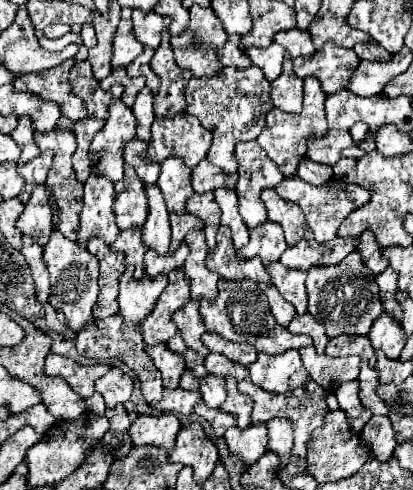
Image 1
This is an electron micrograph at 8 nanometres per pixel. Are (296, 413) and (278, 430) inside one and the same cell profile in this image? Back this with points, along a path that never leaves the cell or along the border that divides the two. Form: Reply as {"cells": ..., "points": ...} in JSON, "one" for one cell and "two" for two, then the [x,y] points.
{"cells":"two","points":[[266,424],[268,420],[276,418],[283,418],[286,419],[286,422],[290,422],[291,429],[294,430],[294,443],[291,453],[292,458]]}

